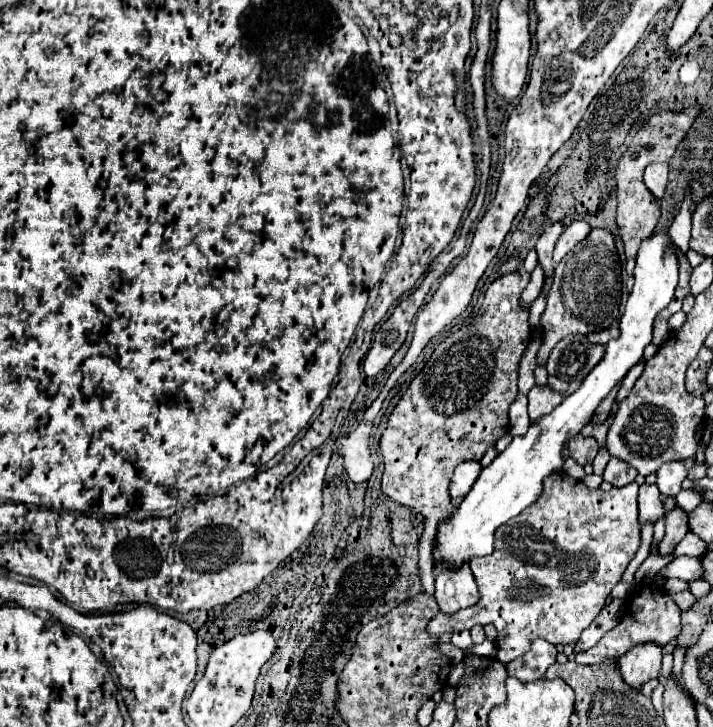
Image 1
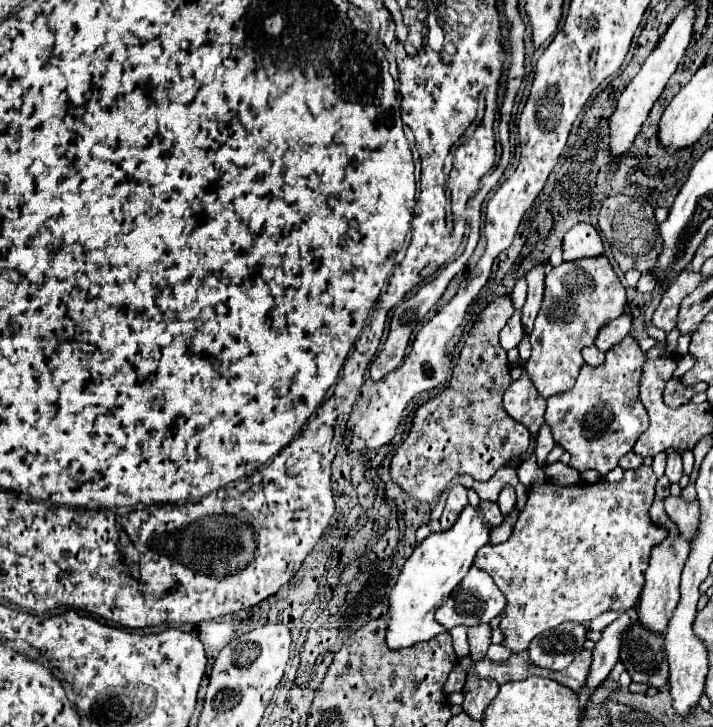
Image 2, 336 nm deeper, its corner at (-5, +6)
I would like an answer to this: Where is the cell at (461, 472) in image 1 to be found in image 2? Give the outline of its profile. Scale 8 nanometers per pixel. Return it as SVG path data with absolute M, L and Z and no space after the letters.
M453 485L449 491L449 497L447 497L443 515L441 515L441 529L443 531L449 529L449 525L453 525L453 521L459 517L465 503L467 503L467 489L463 485Z

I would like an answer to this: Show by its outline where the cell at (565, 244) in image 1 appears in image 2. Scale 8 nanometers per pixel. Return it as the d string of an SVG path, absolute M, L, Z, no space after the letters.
M589 223L573 225L563 237L563 261L577 261L581 257L595 257L605 253L597 229Z

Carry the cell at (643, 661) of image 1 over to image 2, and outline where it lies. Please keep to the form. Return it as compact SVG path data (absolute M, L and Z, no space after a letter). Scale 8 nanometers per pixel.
M667 537L651 553L649 569L645 573L645 587L639 599L639 623L651 633L657 633L657 635L667 633L669 619L673 615L673 609L679 603L679 583L681 583L681 571L683 571L687 553L689 553L689 543L683 537L675 537L675 539Z

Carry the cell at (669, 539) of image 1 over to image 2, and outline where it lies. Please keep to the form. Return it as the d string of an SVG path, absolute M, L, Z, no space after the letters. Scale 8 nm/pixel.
M631 607L619 613L619 617L601 631L601 639L595 643L593 649L593 665L587 687L597 687L611 673L615 663L619 661L623 635L635 625L635 621L637 621L637 607Z

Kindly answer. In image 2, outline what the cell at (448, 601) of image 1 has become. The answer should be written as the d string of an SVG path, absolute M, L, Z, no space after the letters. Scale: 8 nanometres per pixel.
M473 565L469 577L453 591L453 597L437 609L437 621L447 629L453 629L455 625L471 627L489 623L501 613L501 607L505 607L505 597L497 589L493 577Z

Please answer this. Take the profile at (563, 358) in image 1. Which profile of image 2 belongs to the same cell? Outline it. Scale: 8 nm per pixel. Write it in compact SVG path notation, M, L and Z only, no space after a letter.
M585 347L583 351L583 359L585 359L585 363L589 363L589 365L601 365L603 361L605 361L605 353L601 353L597 347Z

